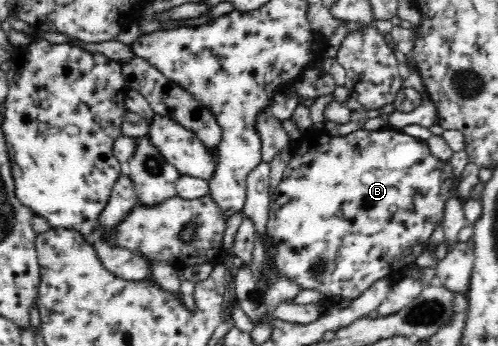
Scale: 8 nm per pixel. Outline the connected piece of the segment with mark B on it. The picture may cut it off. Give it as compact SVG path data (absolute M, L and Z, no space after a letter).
M312 127L312 128L308 128L308 129L307 129L307 130L306 130L306 131L305 131L305 132L304 132L304 133L306 133L306 134L307 134L307 138L308 138L308 141L307 141L307 144L306 144L306 146L304 146L304 148L297 148L297 147L296 147L296 149L295 149L295 151L294 151L294 153L293 153L293 156L292 156L292 158L291 158L291 159L290 159L290 160L289 160L289 161L288 161L288 162L287 162L287 164L286 164L286 166L285 166L285 169L284 169L284 171L283 171L283 177L282 177L282 179L281 179L281 181L280 181L280 182L279 182L279 184L278 184L278 185L277 185L277 186L276 186L276 188L274 188L274 190L273 190L273 192L272 192L272 195L271 195L271 202L270 202L270 210L268 210L268 222L266 222L266 233L268 233L268 239L270 239L270 250L268 250L268 252L266 252L266 254L265 254L265 259L264 259L264 266L263 266L263 269L262 269L262 270L263 270L263 272L262 272L262 279L263 279L263 280L264 280L264 281L265 281L265 282L266 282L266 291L265 291L265 292L260 292L260 293L259 293L259 294L258 294L258 296L256 296L256 297L258 297L258 298L261 298L261 297L259 297L259 295L260 295L260 296L261 296L261 295L265 295L265 294L266 294L266 292L268 292L268 281L266 281L266 277L264 277L264 269L271 269L271 268L272 268L272 267L276 267L276 269L278 269L278 270L279 270L279 272L281 272L281 276L285 276L285 277L288 277L288 278L289 278L289 280L294 280L294 281L295 281L295 282L296 282L296 283L297 283L297 284L298 284L298 285L299 285L299 286L300 286L300 289L301 289L301 290L305 290L305 289L314 289L314 290L317 290L317 291L320 291L320 293L322 293L322 295L324 295L324 299L323 299L323 302L326 302L326 301L329 301L329 299L332 299L332 298L333 298L333 297L335 297L335 296L340 296L340 297L342 297L342 298L346 298L346 299L350 299L350 301L353 301L353 300L354 300L354 299L356 299L356 298L359 298L359 296L360 296L360 295L362 295L362 294L363 294L363 293L364 293L364 292L365 292L365 291L366 291L366 290L368 290L368 288L370 288L370 286L373 286L373 285L374 285L374 284L375 284L375 283L376 283L376 282L377 282L377 281L380 281L380 280L383 280L383 278L387 278L387 277L388 277L388 276L389 276L389 275L390 275L390 273L391 273L391 272L394 272L394 271L397 271L397 270L400 270L400 268L407 268L407 267L408 267L408 266L409 266L409 265L410 265L410 264L412 264L412 263L414 263L414 262L415 262L415 260L416 260L416 259L417 259L417 258L418 258L418 257L419 257L419 256L420 256L420 255L421 255L421 252L422 252L422 251L423 251L423 250L424 250L424 249L425 249L425 248L427 248L427 247L429 247L429 245L430 245L430 242L429 242L429 240L430 240L430 236L432 236L432 232L434 232L434 230L436 230L436 226L438 226L438 224L440 224L440 222L442 222L442 220L444 220L444 206L446 206L446 202L448 202L448 200L450 200L450 199L451 199L451 198L452 198L452 190L454 190L454 167L452 167L452 163L450 163L450 161L449 161L449 160L448 160L448 161L442 161L442 160L440 160L440 159L438 159L438 158L436 158L436 156L434 156L434 155L432 155L432 153L430 153L430 149L429 149L429 146L428 146L428 143L427 143L427 141L420 141L420 140L417 140L417 139L416 139L416 138L414 138L414 136L410 136L410 135L408 135L408 134L406 134L406 133L404 133L404 131L403 131L403 130L401 130L401 129L397 129L397 128L391 128L391 127L387 127L387 128L383 128L383 129L378 129L378 130L377 130L377 131L374 131L374 130L372 130L372 131L368 131L368 130L365 130L365 129L363 129L363 128L362 128L362 129L358 129L358 130L355 130L355 131L354 131L354 132L350 132L350 134L345 134L345 135L342 135L342 136L338 136L338 135L330 135L330 134L328 134L328 132L326 132L326 130L325 130L325 129L316 129L316 128L313 128L313 127Z

